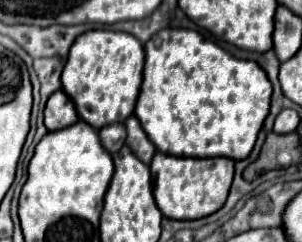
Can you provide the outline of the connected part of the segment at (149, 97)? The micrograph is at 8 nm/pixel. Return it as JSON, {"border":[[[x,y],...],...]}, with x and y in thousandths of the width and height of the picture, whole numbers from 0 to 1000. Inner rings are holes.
{"border":[[[546,116],[500,149],[480,182],[480,289],[447,479],[513,612],[540,636],[646,653],[752,645],[772,661],[818,653],[838,620],[871,496],[891,471],[891,405],[897,339],[844,256],[772,240],[758,215],[679,165],[646,124]]]}

